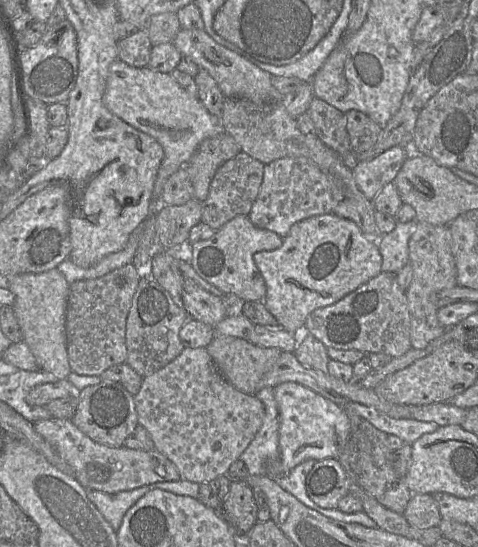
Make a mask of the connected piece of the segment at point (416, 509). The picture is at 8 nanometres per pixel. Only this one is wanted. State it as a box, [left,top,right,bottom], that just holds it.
[403,494,442,530]

